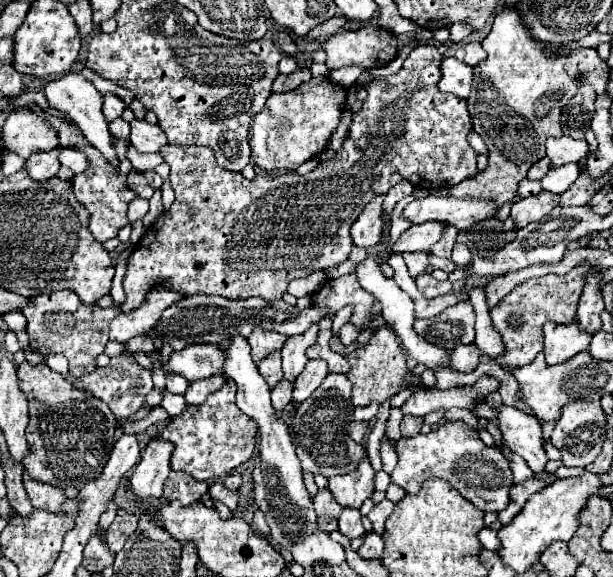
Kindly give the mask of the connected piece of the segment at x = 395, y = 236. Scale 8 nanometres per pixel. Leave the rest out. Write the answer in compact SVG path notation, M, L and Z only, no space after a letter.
M409 195L400 200L396 207L394 207L390 219L391 228L389 233L388 246L394 245L394 243L400 238L400 235L410 228L413 224L403 216L403 210L406 205L415 199L414 195Z

